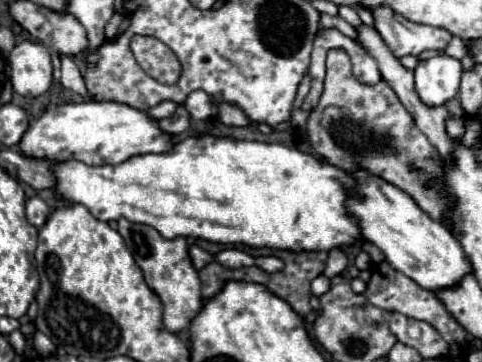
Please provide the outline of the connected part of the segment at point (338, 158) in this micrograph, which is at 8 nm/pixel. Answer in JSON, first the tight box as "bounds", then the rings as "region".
{"bounds":[307,51,451,223],"region":[[[329,51],[325,91],[317,109],[307,121],[311,143],[319,155],[339,169],[367,169],[373,175],[397,185],[411,195],[417,205],[435,221],[445,223],[443,211],[451,207],[451,199],[443,199],[437,187],[429,187],[429,179],[439,179],[441,159],[437,149],[413,123],[413,117],[397,99],[393,87],[381,79],[377,85],[361,85],[351,73],[351,61],[343,51]]]}

